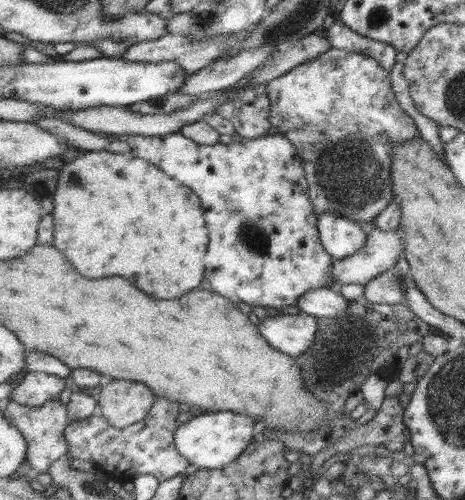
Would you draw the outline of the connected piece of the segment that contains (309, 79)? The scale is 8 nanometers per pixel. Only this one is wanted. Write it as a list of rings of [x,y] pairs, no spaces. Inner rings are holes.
[[[330,48],[318,59],[308,60],[288,74],[271,80],[268,94],[272,99],[270,122],[289,138],[301,154],[305,175],[309,180],[310,200],[316,214],[328,211],[351,219],[365,229],[374,227],[375,218],[390,202],[393,146],[419,136],[416,125],[396,102],[389,73],[380,62],[358,51]]]

